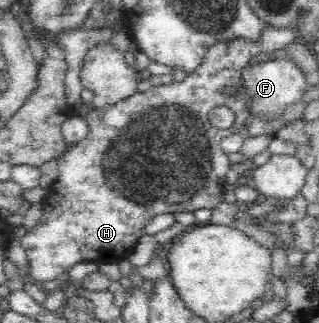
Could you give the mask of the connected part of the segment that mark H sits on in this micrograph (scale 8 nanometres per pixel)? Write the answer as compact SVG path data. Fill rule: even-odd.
M261 22L261 34L259 34L259 40L249 40L248 38L233 38L231 40L219 40L215 42L213 46L210 46L207 50L207 54L203 56L201 64L189 72L182 81L173 80L171 83L161 83L159 85L152 85L149 90L144 92L137 91L125 100L116 102L114 105L108 106L105 110L91 110L85 121L89 126L89 134L87 138L70 145L66 148L66 151L58 157L59 162L59 177L53 186L51 186L42 200L44 208L42 217L39 219L38 224L33 228L27 230L25 235L17 237L20 245L25 249L27 253L27 259L29 259L29 278L38 285L59 278L74 267L77 263L84 261L94 261L98 264L109 264L109 263L120 263L122 260L128 258L128 255L134 250L137 239L143 236L143 226L145 222L149 222L153 216L163 213L181 212L185 210L192 213L198 208L217 208L220 202L224 201L223 195L227 191L226 179L227 173L231 167L231 163L228 160L228 156L220 148L220 143L225 136L232 133L238 133L239 130L244 126L247 119L250 118L247 104L248 102L242 99L240 94L228 94L227 89L231 87L239 87L239 72L250 64L250 60L258 54L272 53L274 50L279 50L288 44L294 43L295 41L300 42L300 30L296 24L289 24L289 26L269 26L264 22ZM216 106L226 106L235 114L234 124L227 129L217 129L209 123L209 112Z

